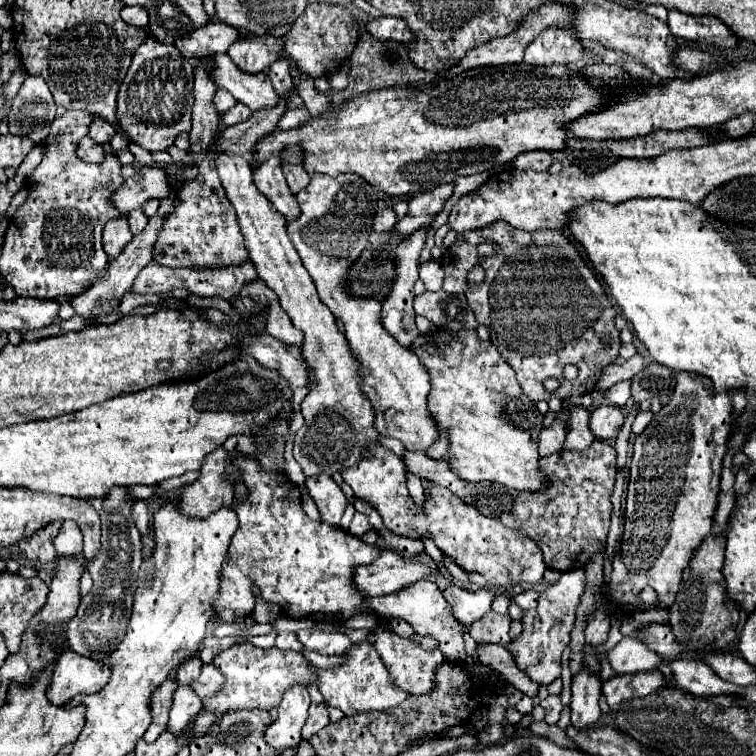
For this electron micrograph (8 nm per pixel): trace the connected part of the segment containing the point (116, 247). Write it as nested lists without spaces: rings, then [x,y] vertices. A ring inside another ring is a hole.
[[[118,217],[118,219],[108,221],[104,227],[104,251],[106,251],[106,255],[110,259],[118,257],[118,253],[130,241],[130,237],[132,237],[132,231],[130,231],[126,217]]]

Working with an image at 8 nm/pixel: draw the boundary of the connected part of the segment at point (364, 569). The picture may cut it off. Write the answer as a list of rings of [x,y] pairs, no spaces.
[[[382,549],[374,563],[356,565],[352,569],[354,587],[362,597],[388,595],[398,591],[404,583],[416,583],[432,575],[438,575],[438,567],[428,555],[404,559],[390,549]]]

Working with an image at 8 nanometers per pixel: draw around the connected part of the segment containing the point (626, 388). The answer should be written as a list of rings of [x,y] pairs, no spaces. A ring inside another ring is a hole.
[[[630,381],[618,383],[610,393],[604,393],[604,395],[592,393],[592,399],[594,399],[594,401],[600,401],[602,397],[604,397],[604,399],[610,399],[614,407],[624,407],[624,405],[628,403],[628,399],[630,399]]]

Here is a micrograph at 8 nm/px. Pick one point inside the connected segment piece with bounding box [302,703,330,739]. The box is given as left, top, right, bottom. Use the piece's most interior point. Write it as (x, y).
(317, 716)

